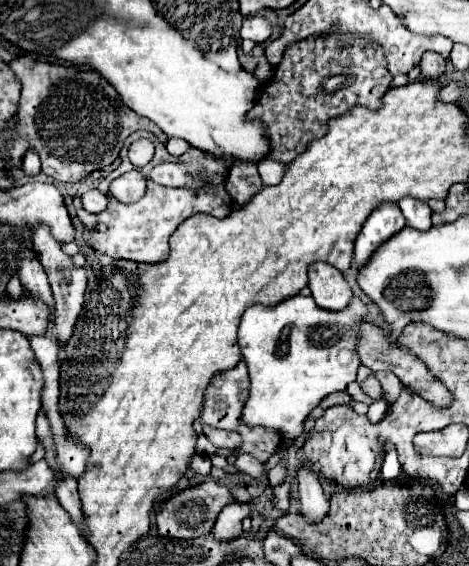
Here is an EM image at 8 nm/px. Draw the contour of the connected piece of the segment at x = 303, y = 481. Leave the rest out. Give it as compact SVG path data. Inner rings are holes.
M303 466L297 470L297 486L299 486L299 514L307 522L313 524L321 522L327 516L329 500L323 494L319 476Z

